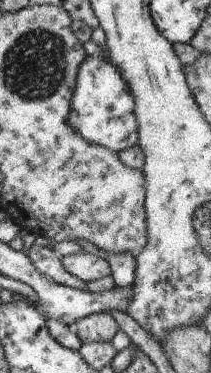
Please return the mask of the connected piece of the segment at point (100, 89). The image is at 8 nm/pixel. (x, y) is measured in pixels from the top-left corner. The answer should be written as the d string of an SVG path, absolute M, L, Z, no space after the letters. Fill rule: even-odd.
M101 54L96 57L87 56L85 62L80 64L70 104L69 124L84 141L105 147L118 154L123 149L132 147L137 143L137 127L132 115L133 101L115 67L106 58L101 60L100 56Z

